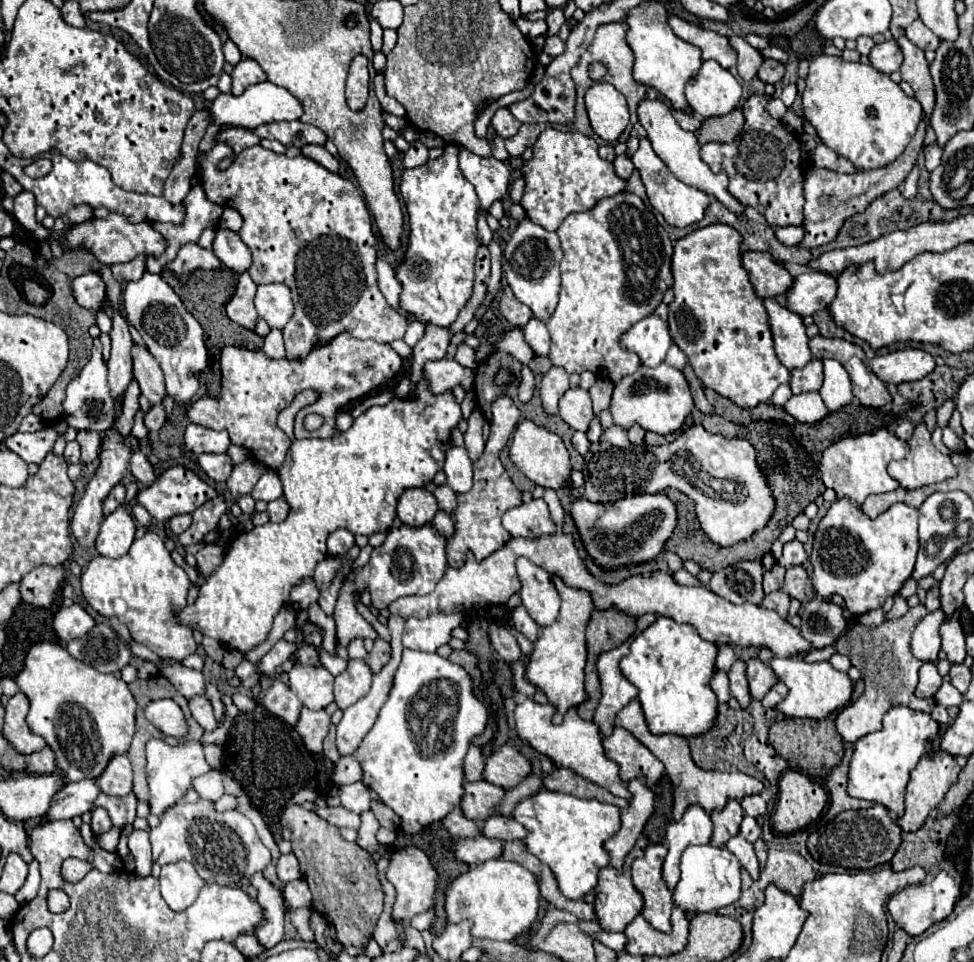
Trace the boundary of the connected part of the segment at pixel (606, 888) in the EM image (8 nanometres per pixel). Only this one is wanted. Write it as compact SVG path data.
M639 837L635 847L625 857L625 863L623 863L621 871L613 869L611 865L607 865L599 871L599 883L595 887L595 905L593 905L593 909L595 909L595 919L599 921L603 931L625 931L627 923L631 923L631 919L635 915L639 915L639 911L643 907L643 897L639 895L639 891L635 891L635 887L631 883L631 863L633 863L633 859L643 855L645 847L647 847L647 837Z

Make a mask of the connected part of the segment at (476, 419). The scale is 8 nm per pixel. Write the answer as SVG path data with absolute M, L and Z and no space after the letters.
M475 409L469 417L469 427L465 431L465 449L473 461L477 461L485 449L485 439L483 439L483 415L479 409Z

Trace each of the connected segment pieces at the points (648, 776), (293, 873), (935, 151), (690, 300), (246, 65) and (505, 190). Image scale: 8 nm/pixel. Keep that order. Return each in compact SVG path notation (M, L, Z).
M615 727L609 737L603 737L603 749L619 765L619 777L625 783L639 777L647 787L653 787L663 775L663 763L623 727Z
M293 853L289 855L281 855L277 861L277 877L283 883L289 883L293 879L301 879L301 871L299 871L299 861Z
M935 143L935 145L931 145L931 147L925 147L923 149L923 153L925 153L925 167L929 169L929 171L933 171L939 163L941 163L941 147Z
M721 223L697 229L675 243L671 265L675 301L669 305L669 331L705 387L711 387L739 407L751 409L759 403L767 403L779 385L789 383L789 369L775 355L771 329L767 327L767 311L761 299L755 299L749 279L743 275L743 267L739 267L739 255L741 235Z
M243 57L235 65L231 77L233 77L233 95L241 95L251 83L267 81L267 75L261 69L261 65L255 59L249 59L249 57Z
M459 149L459 167L463 175L473 183L481 207L487 211L493 201L501 201L509 195L509 167L495 157L479 157L469 149Z

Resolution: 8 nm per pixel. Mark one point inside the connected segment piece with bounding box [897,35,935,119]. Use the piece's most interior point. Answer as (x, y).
(913, 69)

